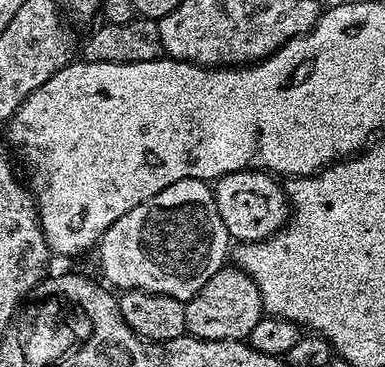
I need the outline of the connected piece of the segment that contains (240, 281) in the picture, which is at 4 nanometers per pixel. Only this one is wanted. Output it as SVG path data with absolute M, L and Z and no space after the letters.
M223 267L200 287L200 291L186 302L186 331L189 336L205 341L246 341L252 327L264 315L260 291L256 283L242 269Z

